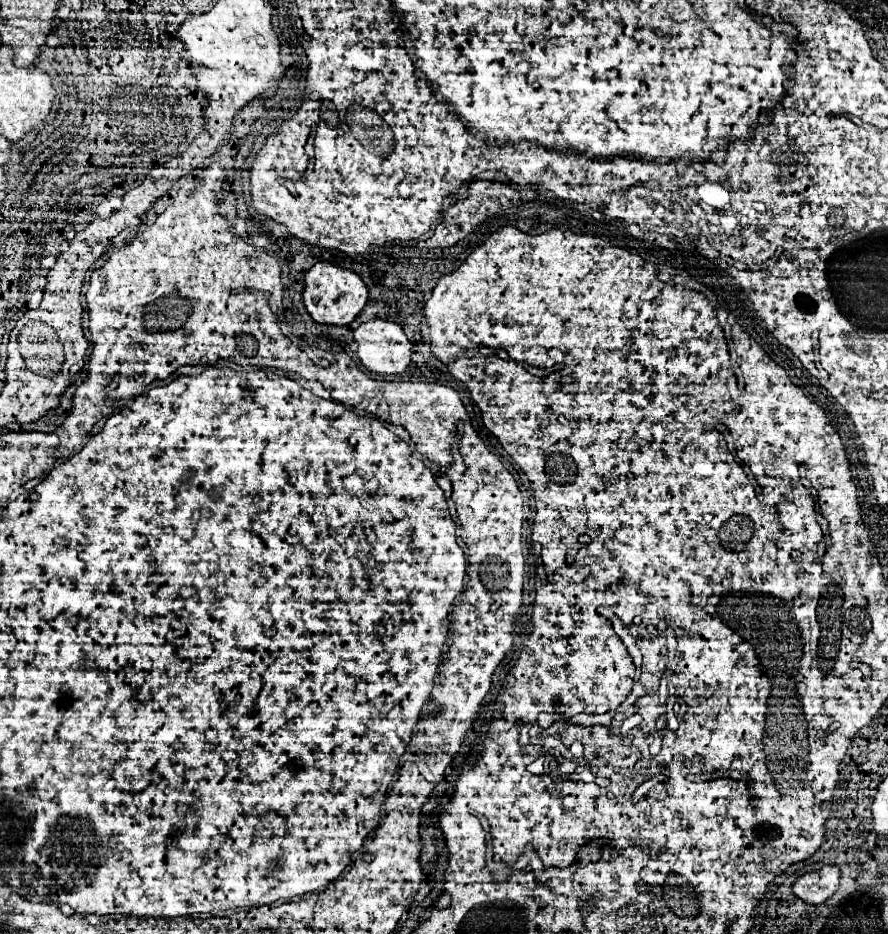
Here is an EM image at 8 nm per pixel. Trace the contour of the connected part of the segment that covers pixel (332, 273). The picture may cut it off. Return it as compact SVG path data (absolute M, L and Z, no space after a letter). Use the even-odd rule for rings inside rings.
M316 262L306 274L306 290L304 290L304 306L314 322L346 326L350 324L366 306L368 288L362 278L350 270L344 270L330 262Z

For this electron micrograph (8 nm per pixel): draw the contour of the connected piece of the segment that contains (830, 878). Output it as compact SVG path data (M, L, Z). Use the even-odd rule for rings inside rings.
M824 866L814 874L804 874L794 882L794 894L806 904L822 904L826 902L838 888L840 868Z

